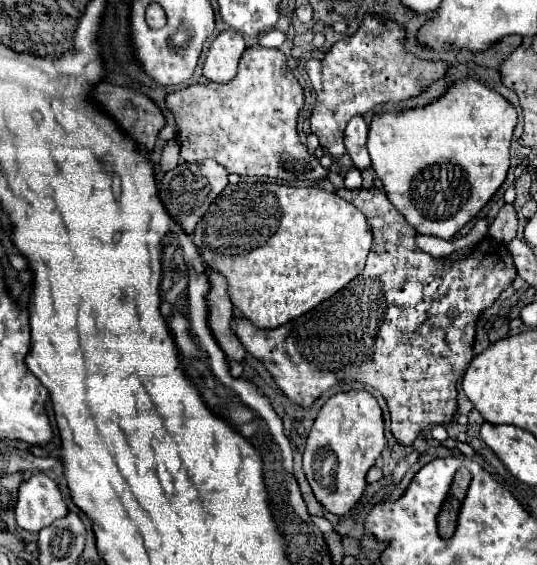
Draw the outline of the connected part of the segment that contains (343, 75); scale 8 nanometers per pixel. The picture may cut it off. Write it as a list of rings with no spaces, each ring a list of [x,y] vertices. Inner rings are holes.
[[[365,17],[361,29],[353,37],[337,41],[321,61],[307,61],[305,69],[317,95],[311,113],[311,131],[331,157],[341,157],[345,153],[343,129],[353,115],[363,115],[379,103],[403,101],[419,95],[431,81],[445,75],[447,63],[413,57],[405,51],[405,31],[397,23]]]

